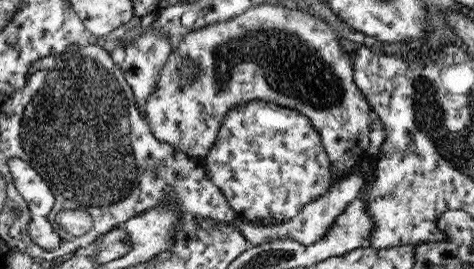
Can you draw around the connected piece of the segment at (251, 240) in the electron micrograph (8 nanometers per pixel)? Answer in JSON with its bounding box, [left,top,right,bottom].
[234,172,365,246]

